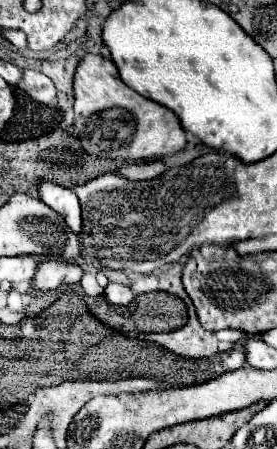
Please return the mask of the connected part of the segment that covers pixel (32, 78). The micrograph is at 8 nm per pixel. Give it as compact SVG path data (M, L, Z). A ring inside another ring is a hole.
M23 70L23 78L19 82L19 88L35 102L39 104L53 104L55 102L55 84L49 76L37 70Z

